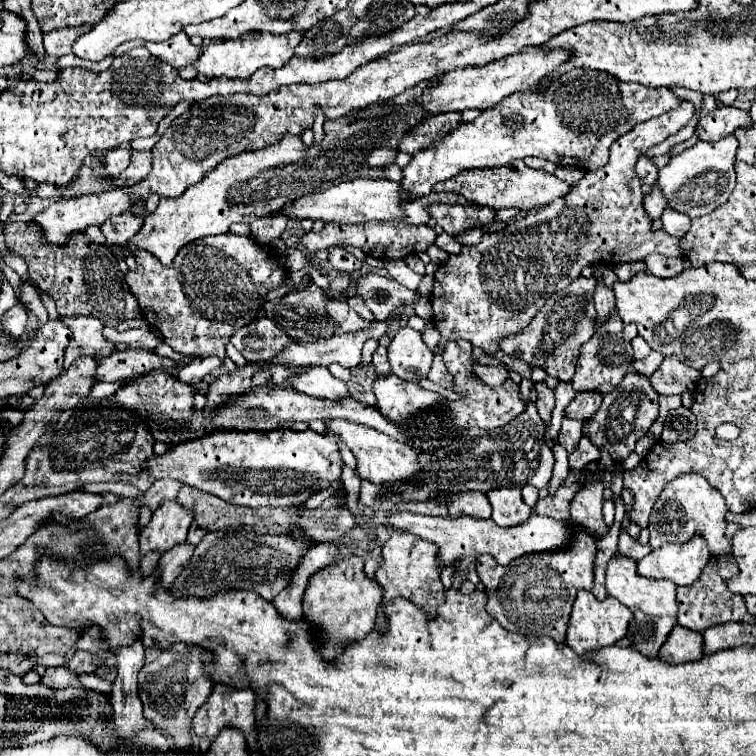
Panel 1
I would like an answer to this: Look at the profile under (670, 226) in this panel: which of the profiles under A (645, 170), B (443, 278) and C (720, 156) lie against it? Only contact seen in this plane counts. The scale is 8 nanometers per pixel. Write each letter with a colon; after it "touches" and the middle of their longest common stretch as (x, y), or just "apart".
A: apart
B: touches (669, 233)
C: touches (679, 211)

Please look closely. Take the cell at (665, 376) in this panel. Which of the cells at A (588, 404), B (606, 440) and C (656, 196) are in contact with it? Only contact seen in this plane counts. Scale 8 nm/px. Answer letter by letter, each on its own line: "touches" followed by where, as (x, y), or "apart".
A: apart
B: touches (653, 387)
C: apart

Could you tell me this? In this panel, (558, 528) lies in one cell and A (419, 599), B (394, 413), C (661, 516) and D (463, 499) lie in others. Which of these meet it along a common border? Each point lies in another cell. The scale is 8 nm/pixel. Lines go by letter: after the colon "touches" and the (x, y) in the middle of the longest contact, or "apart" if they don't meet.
A: touches (425, 540)
B: apart
C: apart
D: touches (470, 515)

